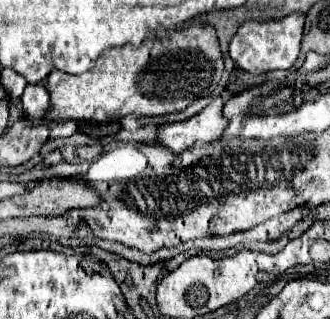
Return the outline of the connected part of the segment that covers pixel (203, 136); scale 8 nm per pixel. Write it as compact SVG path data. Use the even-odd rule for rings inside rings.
M217 97L197 115L179 123L163 125L159 129L159 143L175 153L181 153L195 143L219 139L229 125L229 119L223 115L223 105L223 97Z

